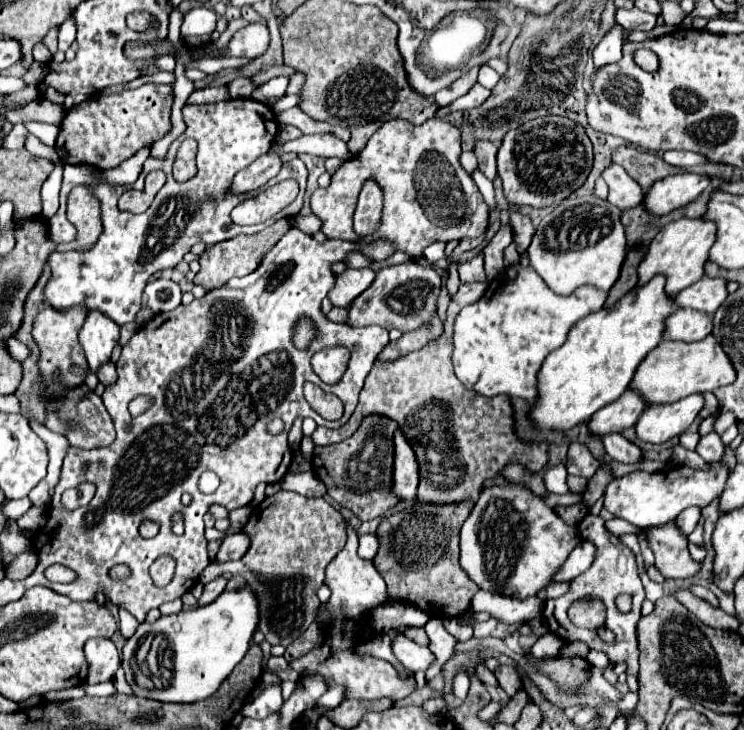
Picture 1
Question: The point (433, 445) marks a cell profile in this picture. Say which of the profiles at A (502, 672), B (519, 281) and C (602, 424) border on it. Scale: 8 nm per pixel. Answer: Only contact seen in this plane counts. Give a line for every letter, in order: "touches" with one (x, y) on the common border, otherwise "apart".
A: apart
B: touches (452, 351)
C: apart

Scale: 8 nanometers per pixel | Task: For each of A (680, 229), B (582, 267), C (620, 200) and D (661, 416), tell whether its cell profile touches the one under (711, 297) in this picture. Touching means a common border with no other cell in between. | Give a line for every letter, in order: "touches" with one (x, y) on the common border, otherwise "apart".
A: touches (689, 285)
B: apart
C: apart
D: apart

